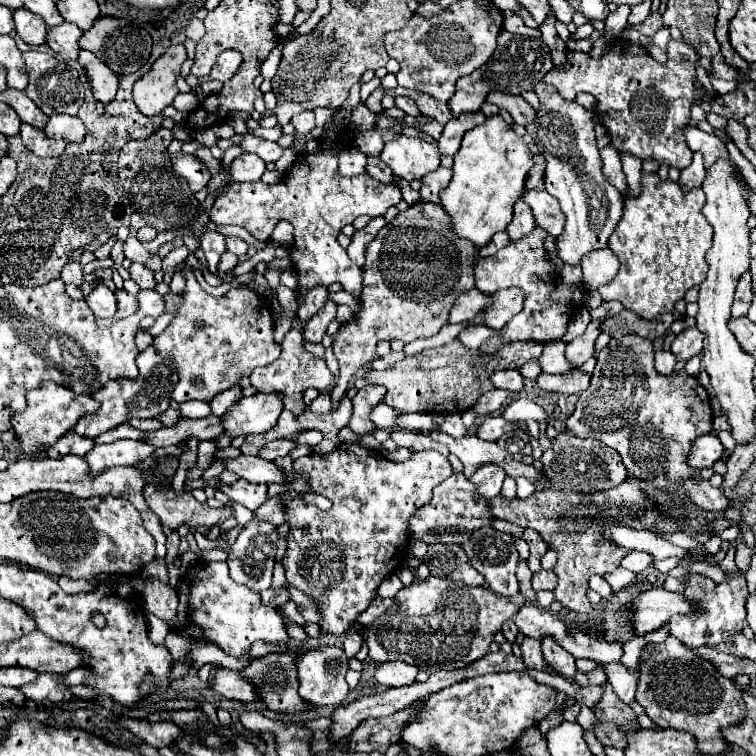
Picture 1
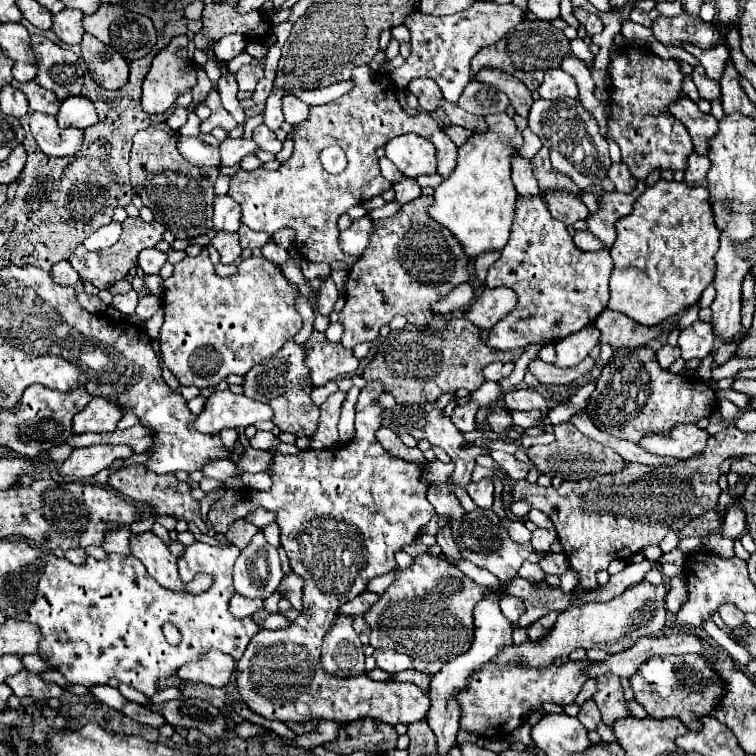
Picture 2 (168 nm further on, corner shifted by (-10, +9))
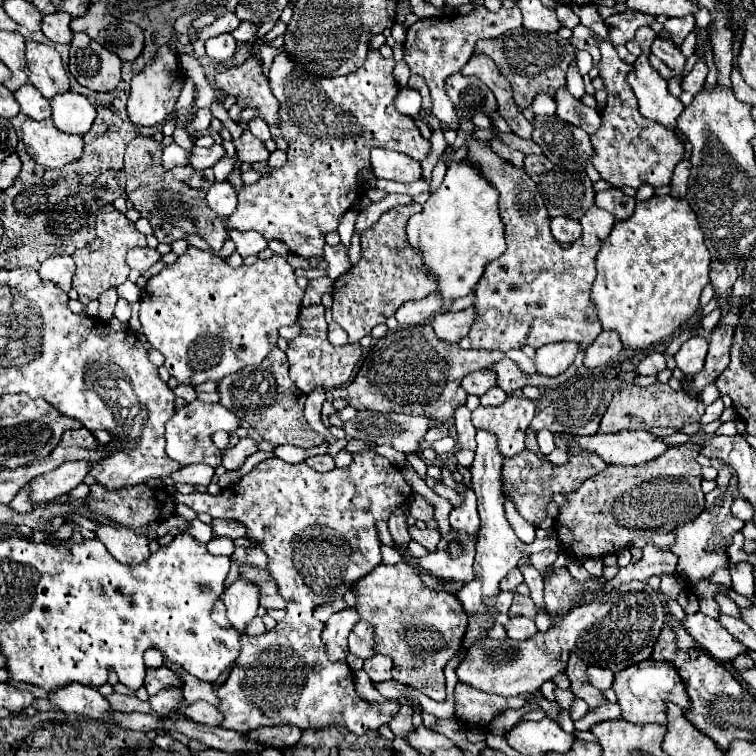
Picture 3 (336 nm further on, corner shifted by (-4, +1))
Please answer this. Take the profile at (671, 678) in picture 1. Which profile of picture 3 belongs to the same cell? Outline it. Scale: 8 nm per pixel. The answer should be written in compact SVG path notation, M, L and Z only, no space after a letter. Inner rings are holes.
M648 658L640 664L632 664L630 668L624 668L624 672L614 674L612 688L618 696L622 718L632 724L666 724L666 702L674 702L682 710L690 708L690 698L684 690L684 684L670 662Z

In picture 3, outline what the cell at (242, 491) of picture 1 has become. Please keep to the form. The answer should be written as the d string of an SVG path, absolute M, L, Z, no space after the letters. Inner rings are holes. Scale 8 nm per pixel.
M190 464L190 466L182 466L172 474L174 482L186 482L192 486L208 486L212 482L212 474L214 468L208 464Z

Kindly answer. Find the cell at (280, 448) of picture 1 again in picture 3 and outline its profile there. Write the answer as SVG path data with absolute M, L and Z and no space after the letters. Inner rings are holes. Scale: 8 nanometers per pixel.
M242 438L234 448L222 452L222 466L224 466L226 470L238 470L238 468L244 464L244 460L246 460L250 454L254 454L256 450L258 450L258 446L256 446L254 440Z

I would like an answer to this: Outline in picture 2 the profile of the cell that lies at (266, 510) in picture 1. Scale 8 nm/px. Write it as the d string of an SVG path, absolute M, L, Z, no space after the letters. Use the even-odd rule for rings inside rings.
M256 508L256 510L250 512L246 518L248 518L254 526L258 526L258 528L264 528L264 526L268 526L268 524L274 522L274 514L272 514L270 510L266 510L266 508Z

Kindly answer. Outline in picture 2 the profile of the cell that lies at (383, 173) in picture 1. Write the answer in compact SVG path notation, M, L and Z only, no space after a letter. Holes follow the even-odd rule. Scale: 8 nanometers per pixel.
M404 178L398 184L394 184L394 192L396 192L396 202L406 204L420 196L420 186L414 178Z

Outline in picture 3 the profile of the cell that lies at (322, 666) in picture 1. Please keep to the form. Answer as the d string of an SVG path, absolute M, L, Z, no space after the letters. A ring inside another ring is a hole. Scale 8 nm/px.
M344 608L326 622L326 630L322 636L328 646L328 656L332 660L346 660L346 650L348 650L346 638L358 620L360 614L356 612L356 608Z

